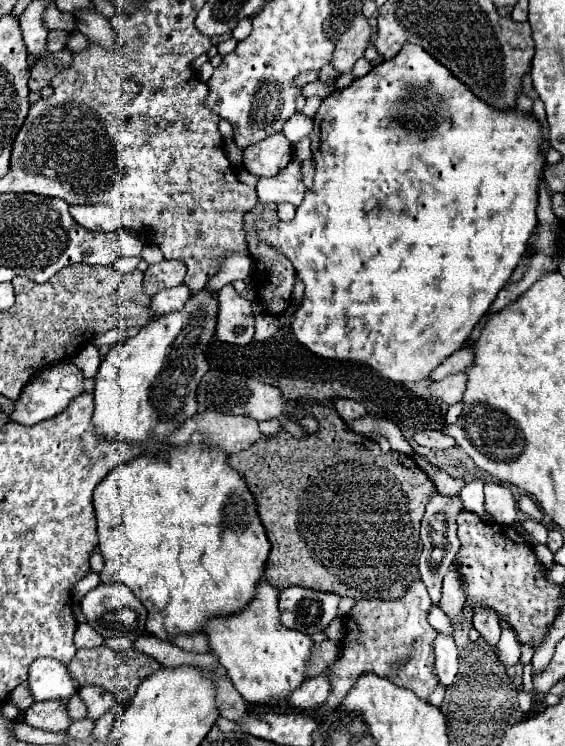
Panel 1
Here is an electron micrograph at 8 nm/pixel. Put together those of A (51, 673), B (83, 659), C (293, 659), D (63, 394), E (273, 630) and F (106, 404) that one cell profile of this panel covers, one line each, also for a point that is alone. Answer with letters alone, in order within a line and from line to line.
A
B
C E
D
F

